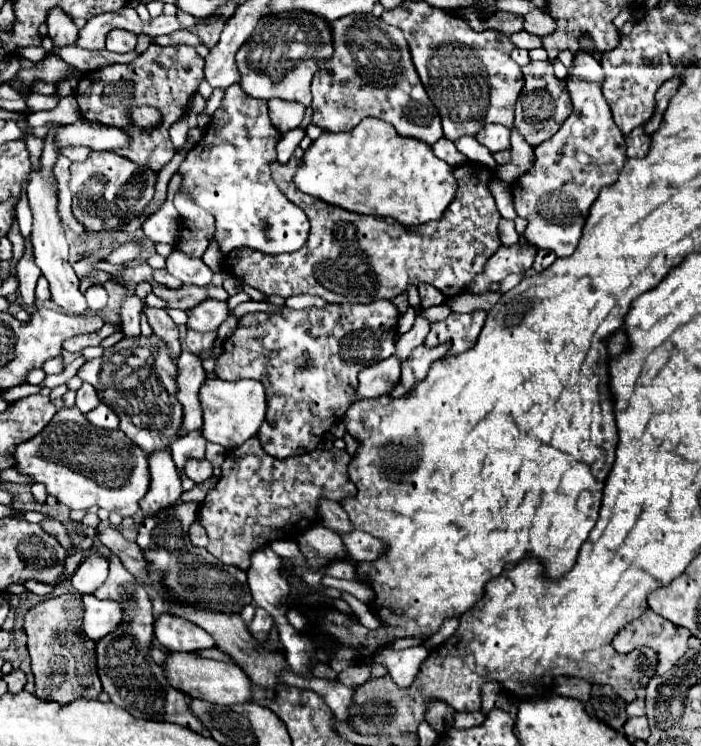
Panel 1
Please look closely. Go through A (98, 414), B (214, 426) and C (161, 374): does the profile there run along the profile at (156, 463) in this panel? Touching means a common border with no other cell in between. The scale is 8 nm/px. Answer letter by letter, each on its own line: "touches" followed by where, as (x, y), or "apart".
A: apart
B: apart
C: touches (158, 451)

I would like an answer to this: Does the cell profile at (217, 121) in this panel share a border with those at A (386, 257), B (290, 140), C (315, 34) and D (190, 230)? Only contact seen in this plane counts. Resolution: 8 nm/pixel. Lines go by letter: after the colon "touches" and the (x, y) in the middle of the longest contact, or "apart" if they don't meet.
A: touches (294, 205)
B: touches (276, 146)
C: touches (249, 94)
D: touches (201, 207)

